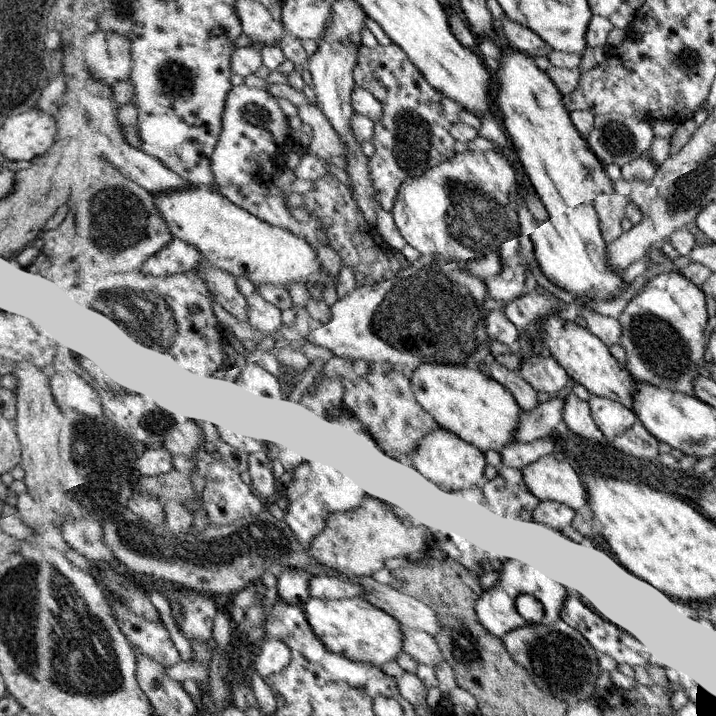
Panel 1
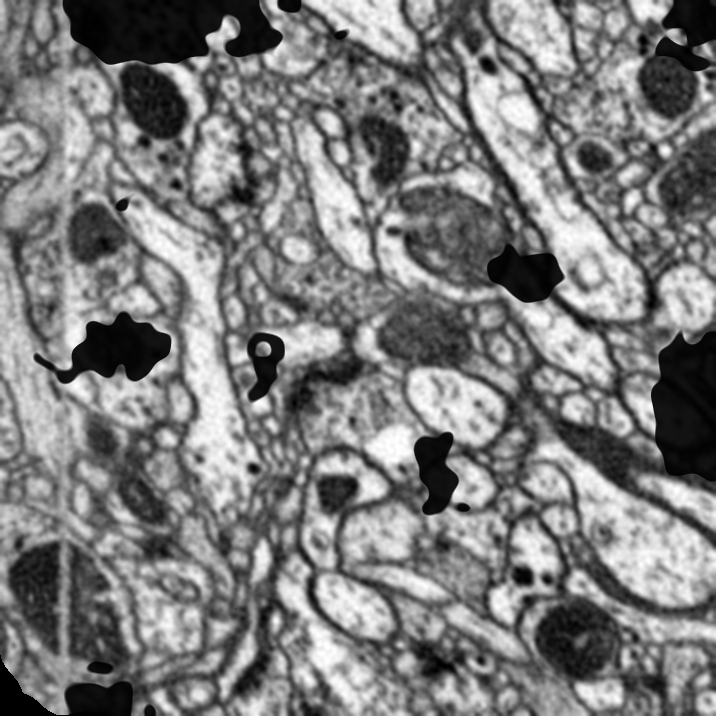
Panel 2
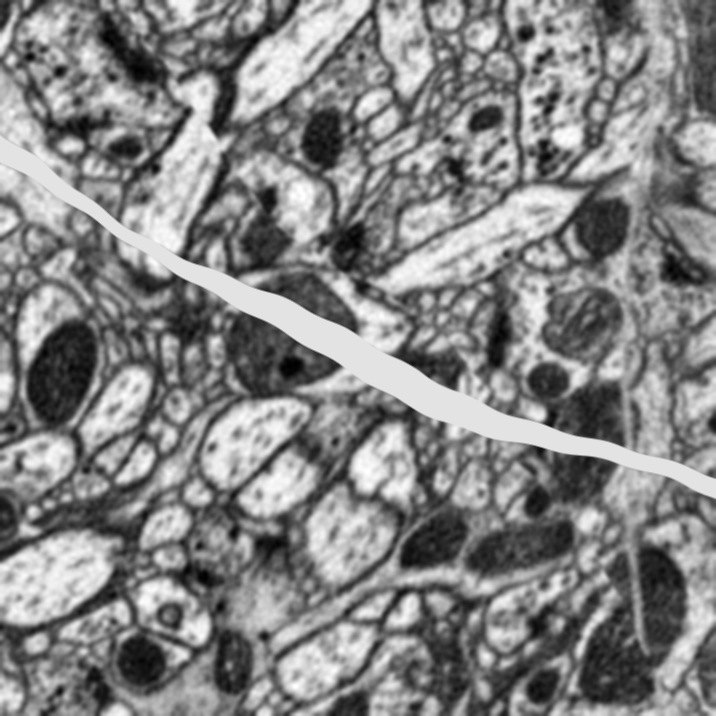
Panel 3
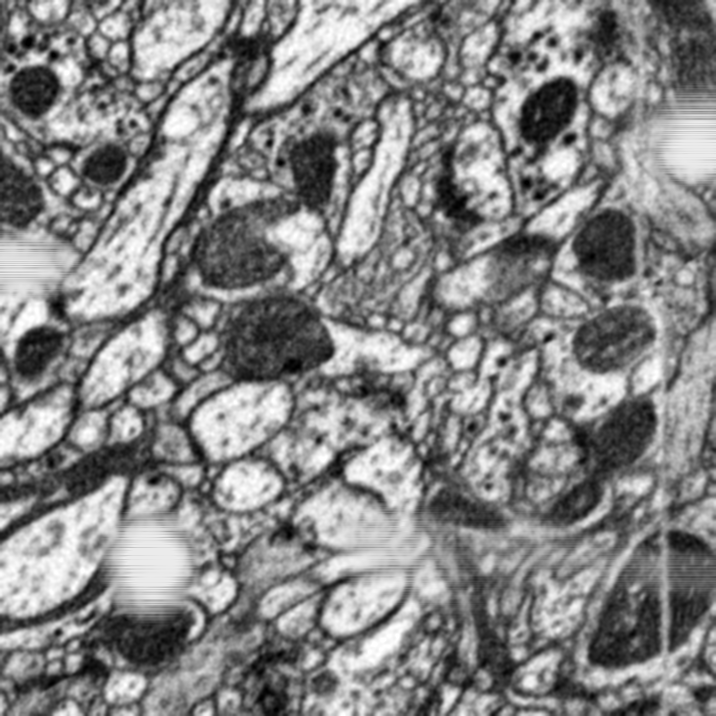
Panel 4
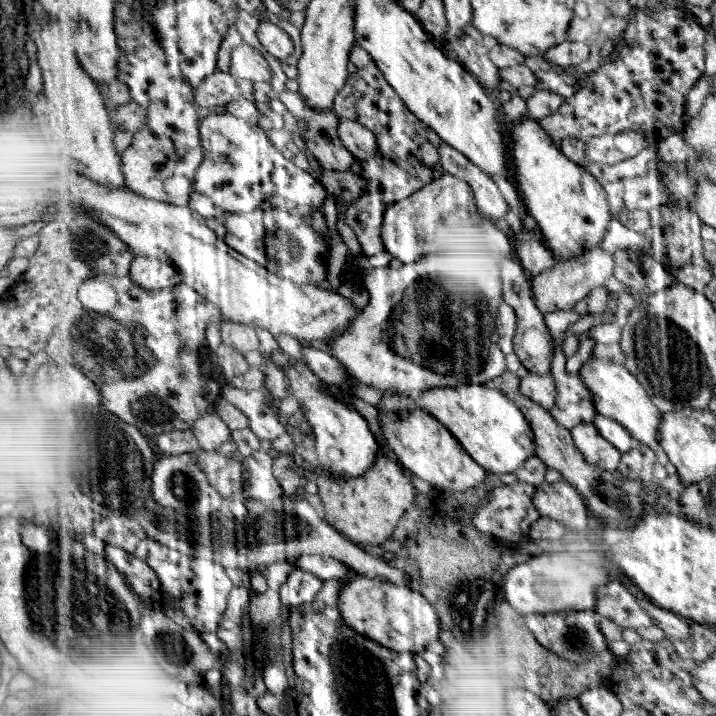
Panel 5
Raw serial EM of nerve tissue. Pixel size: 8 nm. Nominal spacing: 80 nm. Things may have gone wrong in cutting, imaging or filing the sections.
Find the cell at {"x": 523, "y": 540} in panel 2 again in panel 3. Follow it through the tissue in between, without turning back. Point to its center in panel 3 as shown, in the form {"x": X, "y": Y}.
{"x": 196, "y": 625}

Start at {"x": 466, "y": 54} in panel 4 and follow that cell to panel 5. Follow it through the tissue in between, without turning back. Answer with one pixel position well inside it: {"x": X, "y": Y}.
{"x": 246, "y": 63}

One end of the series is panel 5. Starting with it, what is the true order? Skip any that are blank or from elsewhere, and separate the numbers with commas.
5, 3, 1, 4, 2

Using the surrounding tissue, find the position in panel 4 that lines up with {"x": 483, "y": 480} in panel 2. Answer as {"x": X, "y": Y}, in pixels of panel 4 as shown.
{"x": 220, "y": 488}

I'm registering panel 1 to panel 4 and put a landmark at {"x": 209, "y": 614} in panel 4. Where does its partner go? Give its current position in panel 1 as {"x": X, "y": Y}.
{"x": 500, "y": 640}

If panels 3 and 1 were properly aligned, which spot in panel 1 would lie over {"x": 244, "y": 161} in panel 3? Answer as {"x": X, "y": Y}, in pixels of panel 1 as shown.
{"x": 484, "y": 166}

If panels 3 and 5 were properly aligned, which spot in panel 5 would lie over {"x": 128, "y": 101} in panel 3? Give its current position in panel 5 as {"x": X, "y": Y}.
{"x": 601, "y": 110}

